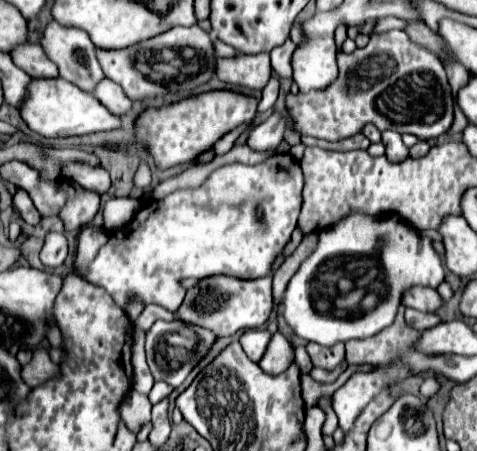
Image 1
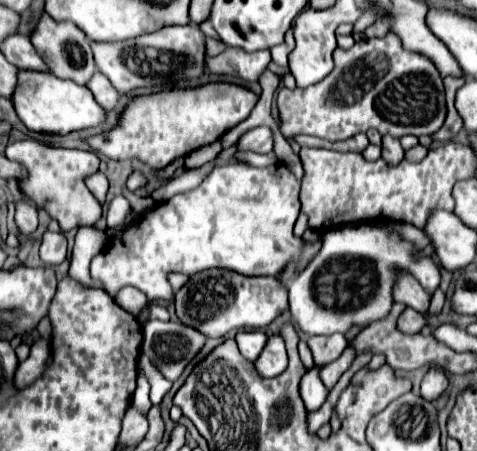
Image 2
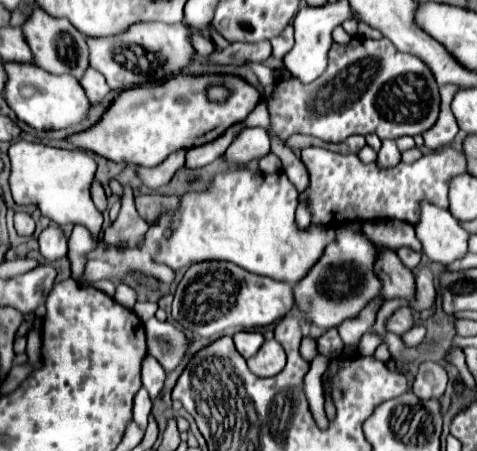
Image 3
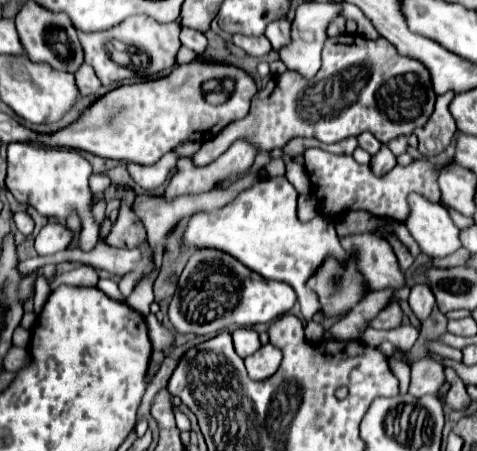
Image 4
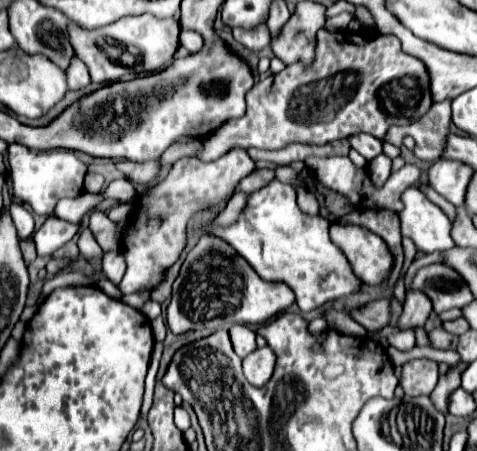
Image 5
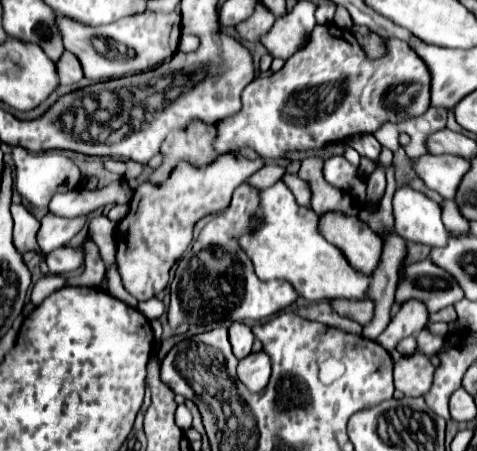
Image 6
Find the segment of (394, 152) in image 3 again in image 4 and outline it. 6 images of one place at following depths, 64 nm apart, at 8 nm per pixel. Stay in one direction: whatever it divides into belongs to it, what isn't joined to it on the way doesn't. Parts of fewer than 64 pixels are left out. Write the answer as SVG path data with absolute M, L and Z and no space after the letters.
M384 144L382 148L380 148L380 152L372 158L372 162L370 162L370 168L372 168L372 172L376 174L376 176L384 176L388 170L392 170L396 166L396 156L388 150L388 146Z

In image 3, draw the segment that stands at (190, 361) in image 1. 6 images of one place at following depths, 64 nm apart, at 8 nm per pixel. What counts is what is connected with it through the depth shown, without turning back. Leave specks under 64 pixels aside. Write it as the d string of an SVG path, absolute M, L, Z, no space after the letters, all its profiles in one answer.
M156 316L146 320L144 328L148 340L148 354L152 354L166 372L174 370L180 364L184 350L188 348L184 332L170 322L160 322Z

